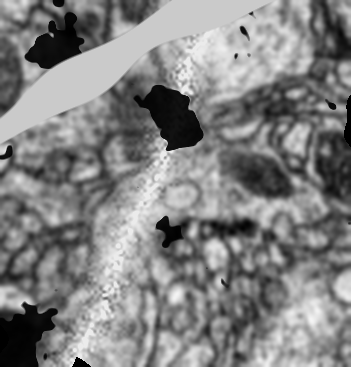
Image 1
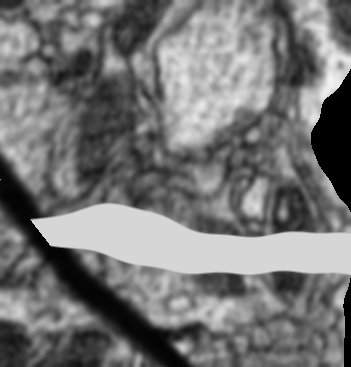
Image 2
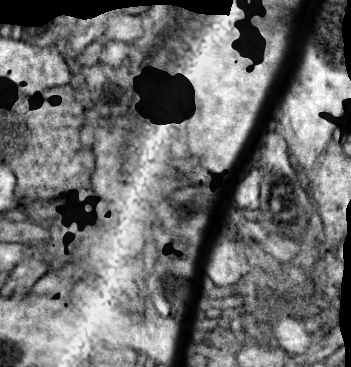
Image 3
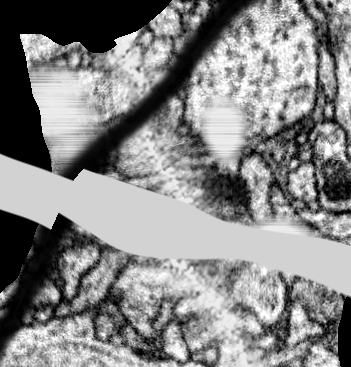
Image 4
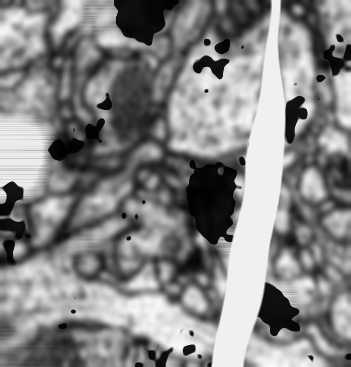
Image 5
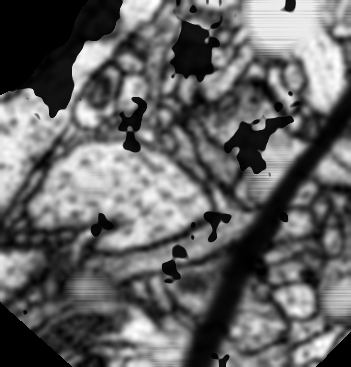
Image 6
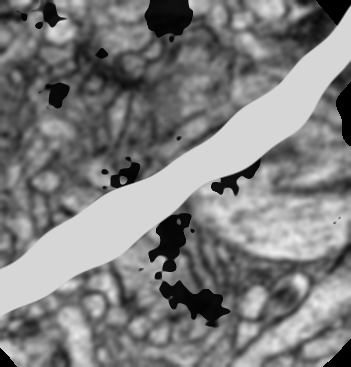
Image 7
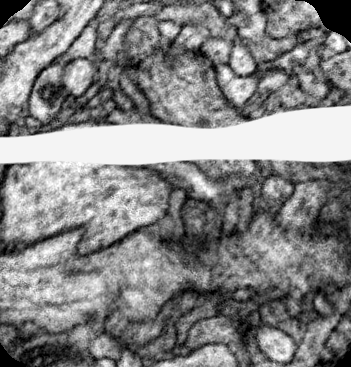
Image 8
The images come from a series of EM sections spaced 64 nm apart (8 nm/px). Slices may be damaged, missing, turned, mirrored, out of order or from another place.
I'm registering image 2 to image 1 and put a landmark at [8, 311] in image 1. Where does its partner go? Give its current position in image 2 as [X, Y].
[0, 323]

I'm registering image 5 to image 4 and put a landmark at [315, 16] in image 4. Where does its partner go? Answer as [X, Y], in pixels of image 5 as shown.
[319, 41]

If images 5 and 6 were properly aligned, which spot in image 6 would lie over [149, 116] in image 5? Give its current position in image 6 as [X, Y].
[201, 243]

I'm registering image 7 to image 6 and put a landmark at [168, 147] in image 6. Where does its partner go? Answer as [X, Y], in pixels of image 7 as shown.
[222, 244]

